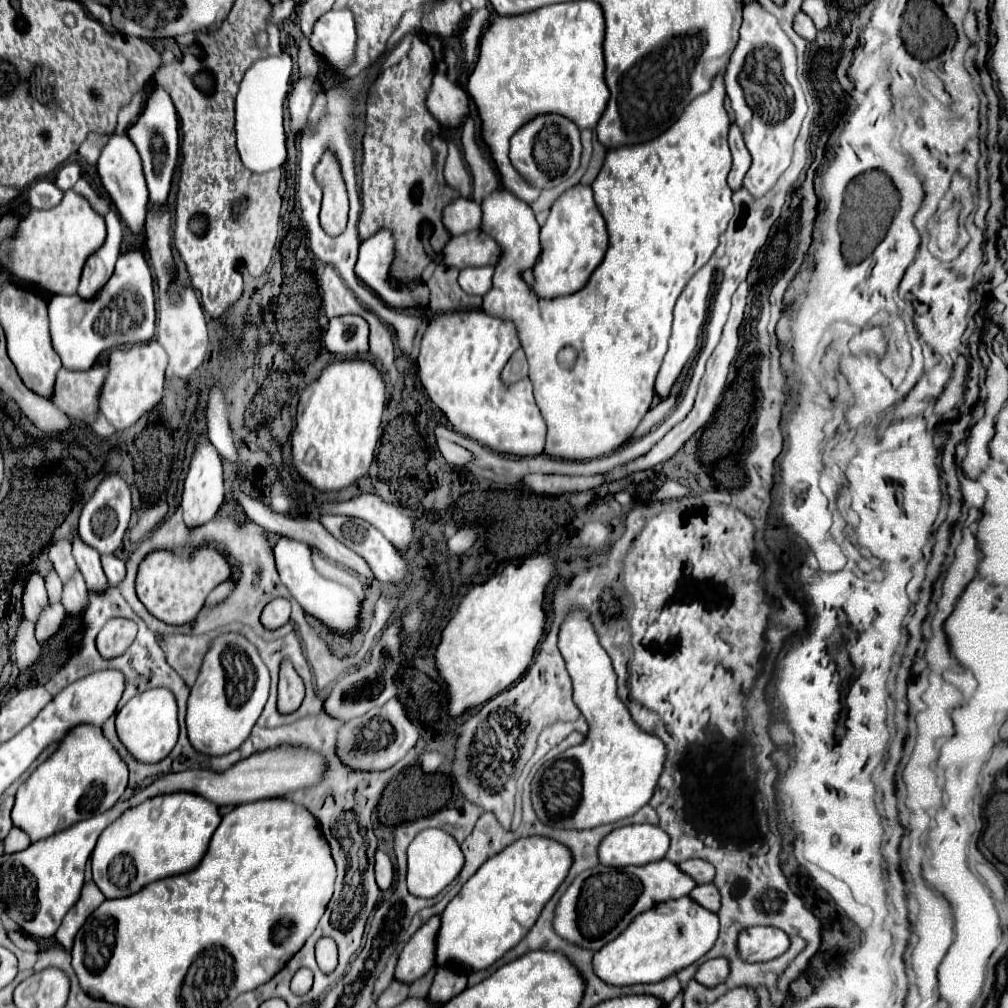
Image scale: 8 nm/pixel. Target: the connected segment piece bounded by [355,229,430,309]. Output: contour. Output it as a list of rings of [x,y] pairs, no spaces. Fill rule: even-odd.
[[[381,229],[375,235],[371,235],[369,239],[361,241],[359,259],[357,259],[357,265],[355,265],[355,273],[387,305],[401,307],[401,309],[427,309],[430,297],[428,286],[420,281],[420,279],[411,281],[407,285],[399,285],[399,281],[395,281],[395,277],[391,277],[391,261],[393,259],[395,259],[395,239],[393,239],[393,233],[389,229]]]

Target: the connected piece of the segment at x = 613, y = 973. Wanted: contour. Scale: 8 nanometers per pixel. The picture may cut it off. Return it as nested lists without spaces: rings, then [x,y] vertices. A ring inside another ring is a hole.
[[[691,897],[665,901],[635,917],[635,921],[631,921],[615,941],[595,953],[595,973],[611,985],[657,983],[701,959],[715,945],[717,935],[719,917],[695,903]]]

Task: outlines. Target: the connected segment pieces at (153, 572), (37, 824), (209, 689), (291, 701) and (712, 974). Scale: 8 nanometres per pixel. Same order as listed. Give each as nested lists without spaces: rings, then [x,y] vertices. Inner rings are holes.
[[[195,547],[189,557],[183,555],[183,549],[179,551],[157,549],[141,561],[135,579],[135,589],[139,601],[153,617],[165,621],[167,625],[187,625],[195,621],[207,595],[229,577],[231,577],[229,561],[225,559],[225,555],[221,555],[211,547]]]
[[[77,725],[63,737],[57,751],[17,789],[15,807],[11,811],[13,825],[23,829],[31,841],[45,839],[77,821],[111,809],[125,793],[127,783],[129,769],[119,753],[115,753],[111,741],[103,735],[103,729],[95,725]]]
[[[229,631],[215,637],[187,703],[185,721],[191,745],[205,755],[225,755],[239,749],[267,703],[269,681],[269,669],[263,665],[257,647],[245,635]]]
[[[283,661],[279,671],[279,701],[277,701],[279,711],[293,713],[295,709],[299,709],[303,697],[305,697],[305,687],[301,677],[295,673],[291,661]]]
[[[717,957],[717,959],[705,961],[705,963],[699,967],[695,979],[697,979],[699,983],[707,985],[707,987],[713,987],[713,985],[723,983],[723,981],[727,979],[727,975],[729,975],[729,963],[727,963],[727,959],[725,959],[725,957]]]

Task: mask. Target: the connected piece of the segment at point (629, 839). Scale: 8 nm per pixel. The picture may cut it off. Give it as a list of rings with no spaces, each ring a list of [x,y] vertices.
[[[627,825],[613,829],[599,845],[599,861],[609,867],[645,865],[663,859],[669,849],[669,835],[657,825]]]

